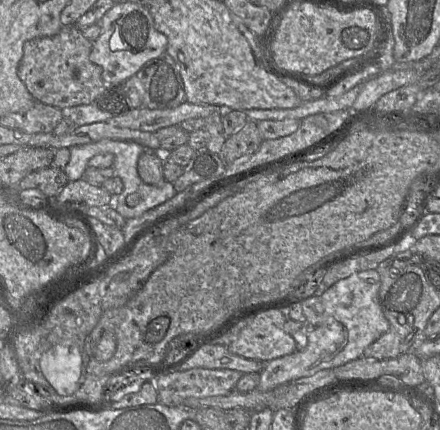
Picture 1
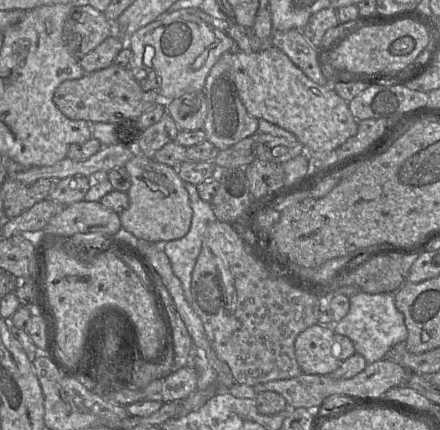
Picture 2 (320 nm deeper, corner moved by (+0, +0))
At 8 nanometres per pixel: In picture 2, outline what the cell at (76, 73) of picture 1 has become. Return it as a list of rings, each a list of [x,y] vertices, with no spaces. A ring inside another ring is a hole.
[[[117,64],[77,80],[66,80],[55,90],[53,101],[69,119],[87,122],[117,124],[126,120],[136,121],[144,112],[158,103],[165,103],[154,90],[144,90],[129,69]]]

